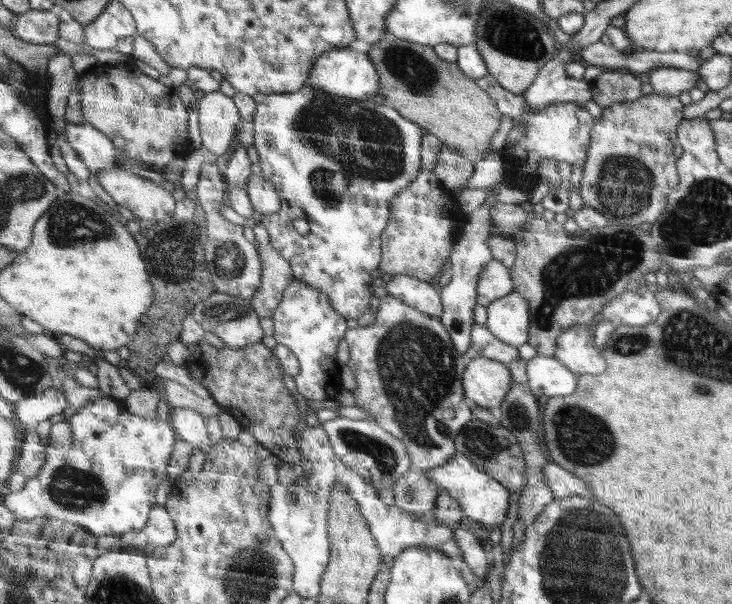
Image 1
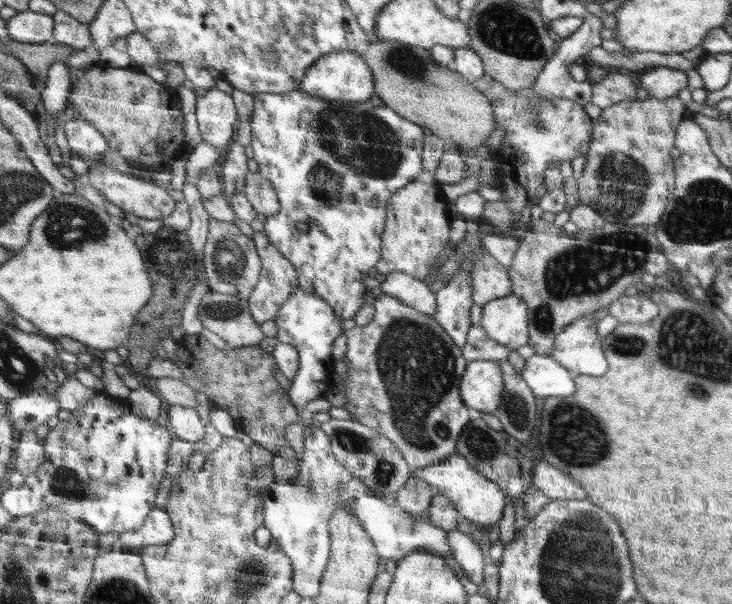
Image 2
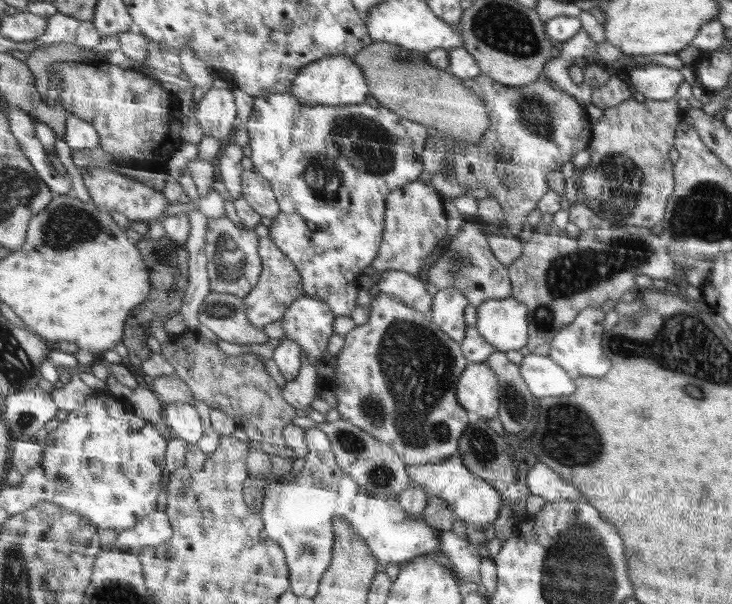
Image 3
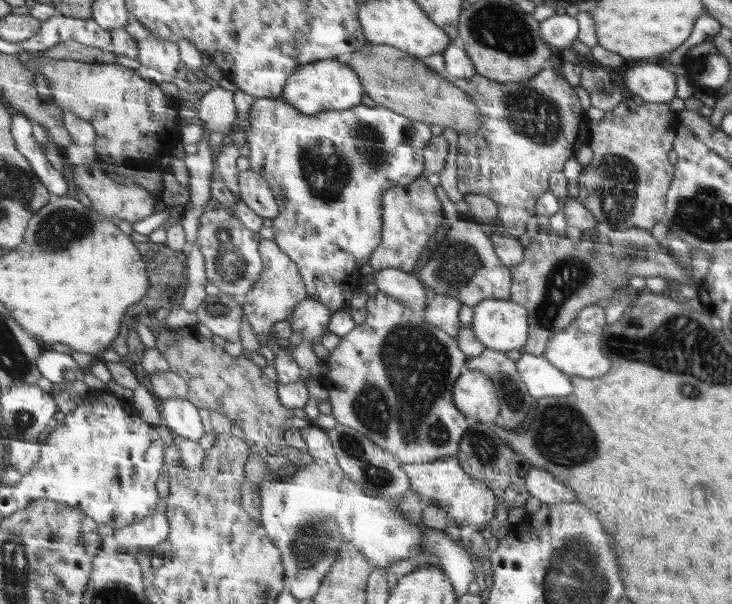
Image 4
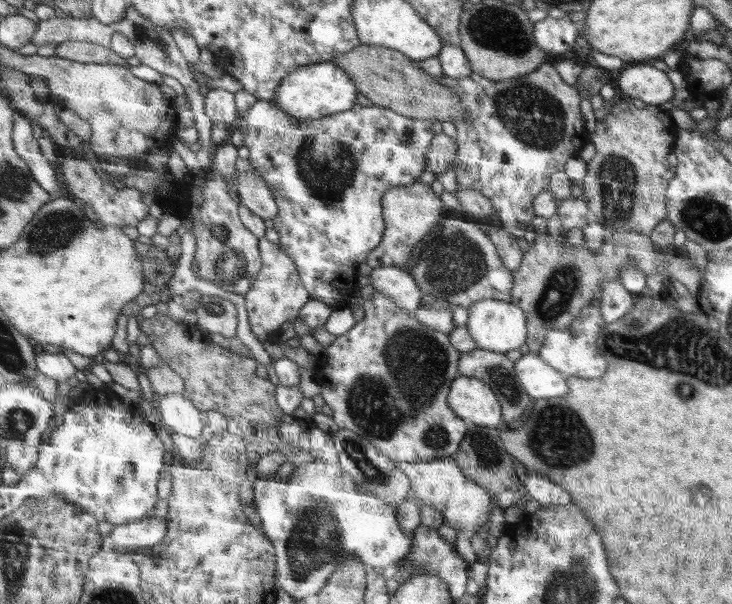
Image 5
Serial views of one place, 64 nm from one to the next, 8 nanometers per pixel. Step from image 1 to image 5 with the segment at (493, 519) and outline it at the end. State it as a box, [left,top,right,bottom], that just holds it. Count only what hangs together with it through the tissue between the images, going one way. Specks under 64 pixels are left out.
[398,457,494,533]

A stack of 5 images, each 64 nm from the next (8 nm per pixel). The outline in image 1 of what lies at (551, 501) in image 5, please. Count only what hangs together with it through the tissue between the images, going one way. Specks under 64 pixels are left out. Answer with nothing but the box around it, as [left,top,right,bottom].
[542,460,592,499]

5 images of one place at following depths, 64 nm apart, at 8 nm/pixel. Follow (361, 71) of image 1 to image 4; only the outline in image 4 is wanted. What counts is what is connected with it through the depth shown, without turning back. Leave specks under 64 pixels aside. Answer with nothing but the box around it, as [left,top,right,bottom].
[282,58,365,117]

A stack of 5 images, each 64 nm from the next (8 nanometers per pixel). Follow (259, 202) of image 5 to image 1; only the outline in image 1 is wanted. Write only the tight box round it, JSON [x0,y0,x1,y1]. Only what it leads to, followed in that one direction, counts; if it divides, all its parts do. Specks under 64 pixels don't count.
[246,174,281,215]

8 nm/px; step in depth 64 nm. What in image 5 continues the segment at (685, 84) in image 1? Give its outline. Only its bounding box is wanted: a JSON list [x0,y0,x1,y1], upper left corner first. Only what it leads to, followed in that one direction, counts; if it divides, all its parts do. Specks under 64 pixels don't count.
[618,63,674,105]

